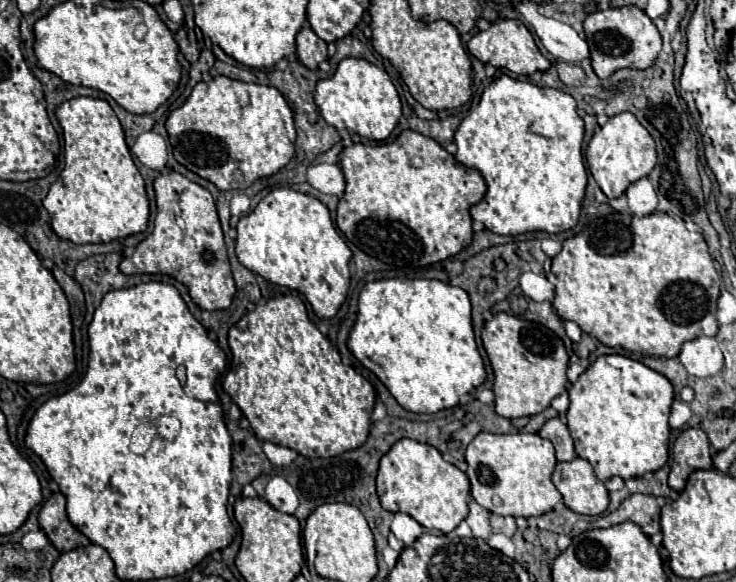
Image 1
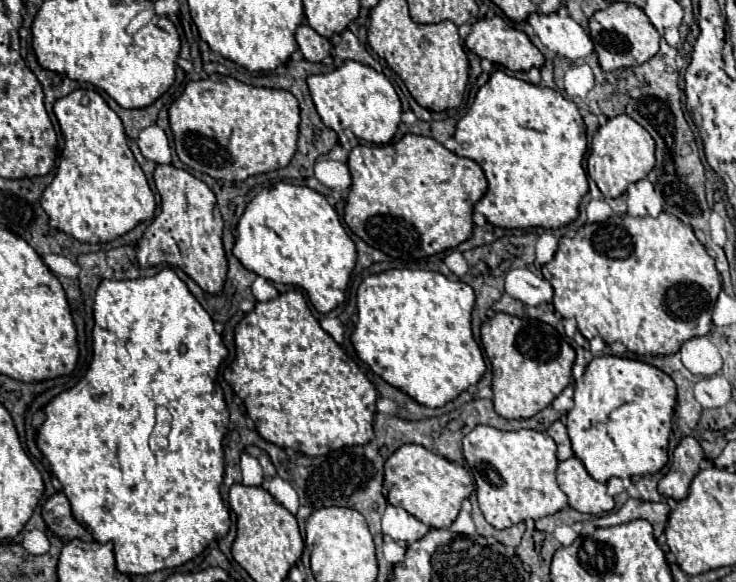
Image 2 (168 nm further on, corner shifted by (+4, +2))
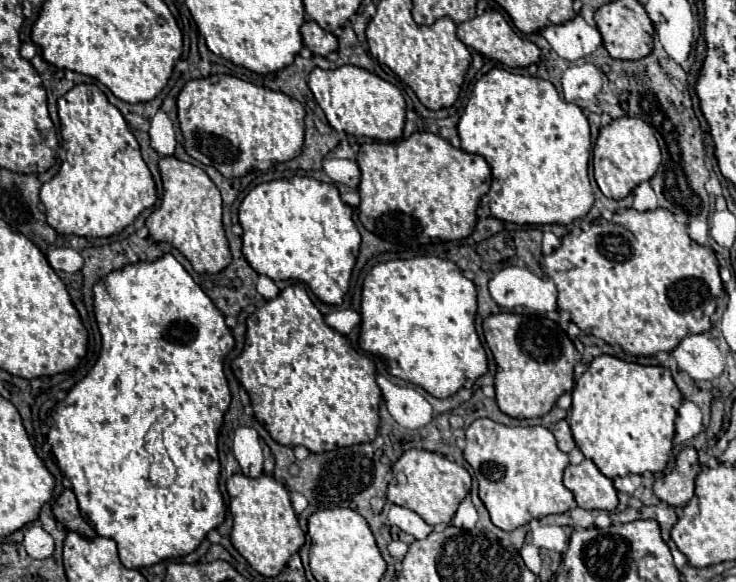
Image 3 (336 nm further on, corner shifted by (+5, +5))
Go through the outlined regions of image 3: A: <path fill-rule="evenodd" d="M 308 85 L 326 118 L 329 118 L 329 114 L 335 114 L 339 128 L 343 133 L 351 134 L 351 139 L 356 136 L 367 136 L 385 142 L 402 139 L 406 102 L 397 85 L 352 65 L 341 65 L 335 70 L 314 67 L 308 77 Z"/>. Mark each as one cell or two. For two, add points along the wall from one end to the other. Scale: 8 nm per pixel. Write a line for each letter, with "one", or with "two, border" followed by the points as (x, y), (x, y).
A: one

